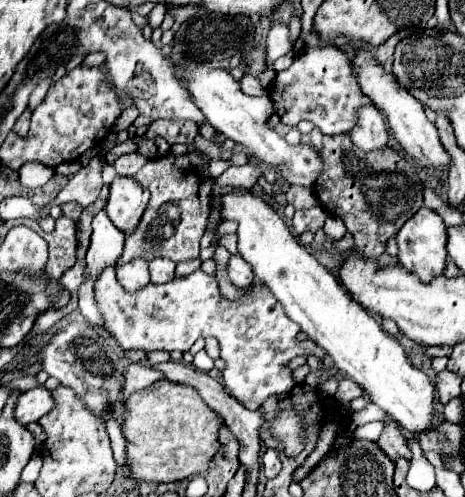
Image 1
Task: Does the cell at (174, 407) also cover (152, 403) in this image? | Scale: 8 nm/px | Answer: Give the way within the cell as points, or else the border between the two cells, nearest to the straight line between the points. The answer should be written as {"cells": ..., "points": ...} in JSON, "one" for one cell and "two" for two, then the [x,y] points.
{"cells":"one","points":[[163,406]]}

